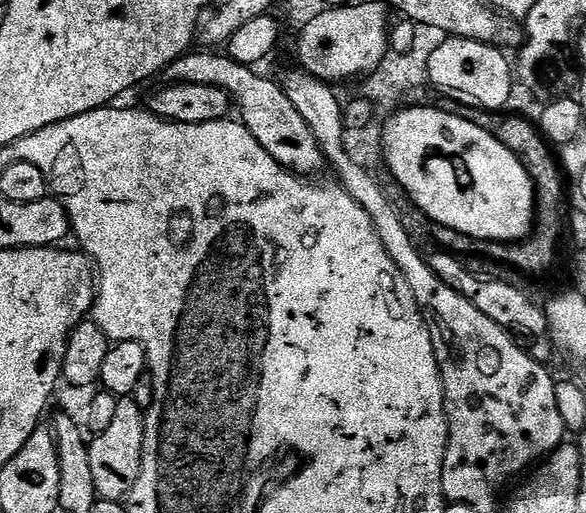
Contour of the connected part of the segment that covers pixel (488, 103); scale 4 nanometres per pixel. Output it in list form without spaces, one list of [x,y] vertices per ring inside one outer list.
[[[451,36],[444,42],[444,46],[436,46],[428,58],[429,83],[446,92],[459,92],[486,108],[502,108],[513,94],[514,84],[516,88],[516,72],[511,57],[509,60],[505,54],[507,55],[501,47]]]

